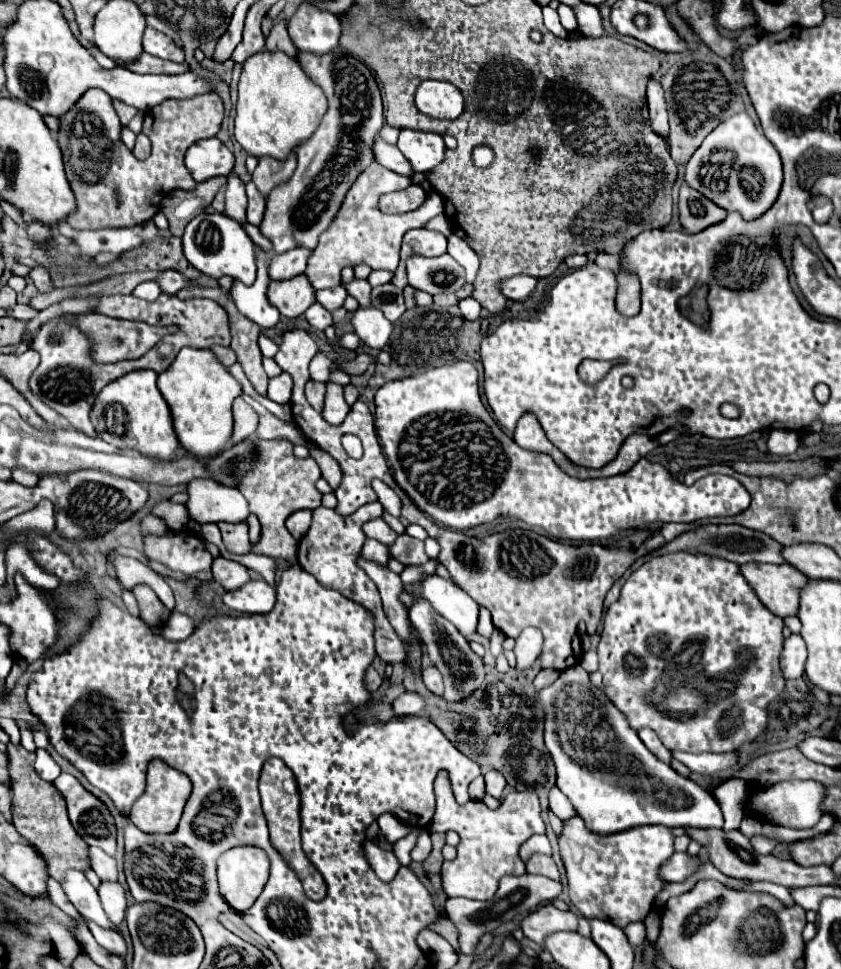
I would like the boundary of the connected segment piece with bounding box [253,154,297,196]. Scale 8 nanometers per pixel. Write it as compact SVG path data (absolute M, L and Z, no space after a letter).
M291 154L291 158L287 158L287 162L271 162L271 158L261 158L259 166L253 172L253 182L257 186L257 190L267 196L275 186L285 184L293 170L295 170L295 154Z

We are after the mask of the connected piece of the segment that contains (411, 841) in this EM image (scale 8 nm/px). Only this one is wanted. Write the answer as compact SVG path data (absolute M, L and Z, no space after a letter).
M411 828L411 832L405 836L405 838L401 838L399 842L395 842L393 844L393 852L395 852L395 856L397 856L397 860L403 864L403 866L409 866L411 864L411 850L413 850L413 846L415 846L415 842L417 842L417 838L419 838L419 834L421 834L423 830L419 830L419 828Z

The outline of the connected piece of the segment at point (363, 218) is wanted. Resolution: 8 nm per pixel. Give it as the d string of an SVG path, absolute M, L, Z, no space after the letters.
M371 164L357 178L355 186L351 186L351 190L347 192L347 198L345 198L335 222L323 232L321 246L317 246L315 252L309 258L305 274L317 290L339 286L339 274L345 266L367 264L373 270L393 272L397 268L399 244L401 244L403 234L409 228L421 228L431 218L443 214L445 202L443 202L443 198L437 198L437 194L429 194L429 198L423 206L419 206L417 210L407 212L407 214L385 214L385 212L381 212L379 210L379 198L383 194L399 190L399 188L407 188L407 178L395 174L393 170L383 168L381 164Z

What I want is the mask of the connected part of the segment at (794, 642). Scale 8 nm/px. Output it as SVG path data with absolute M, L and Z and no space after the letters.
M791 634L785 640L785 648L781 654L781 666L785 678L799 678L805 674L805 660L807 660L807 646L799 634Z

